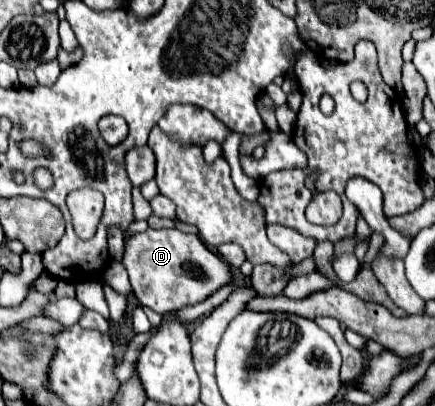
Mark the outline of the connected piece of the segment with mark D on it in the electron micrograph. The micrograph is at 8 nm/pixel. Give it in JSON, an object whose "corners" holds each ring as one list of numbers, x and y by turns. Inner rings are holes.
{"corners":[[149,227,143,233,135,233,125,245,123,265,129,273,129,281,139,303,151,307,161,315,207,299,233,277,231,267,225,265,225,261,213,251,209,251,195,233,183,233,175,227]]}

